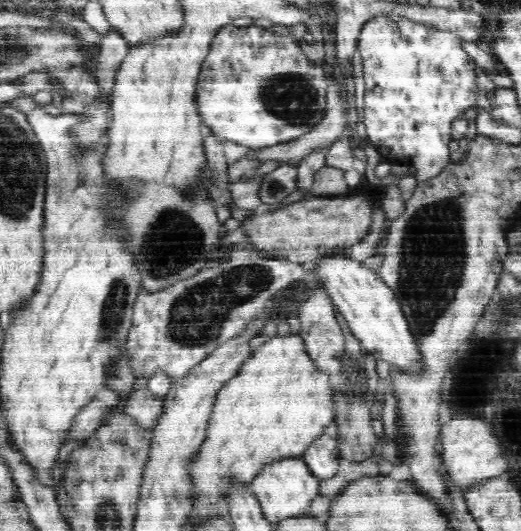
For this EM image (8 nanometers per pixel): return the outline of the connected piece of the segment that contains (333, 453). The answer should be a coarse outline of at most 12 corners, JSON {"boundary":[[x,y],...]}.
{"boundary":[[321,433],[301,459],[313,476],[337,475],[337,440]]}

